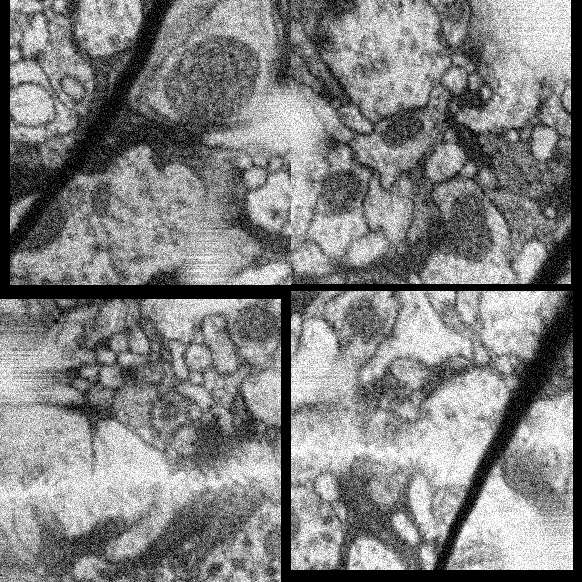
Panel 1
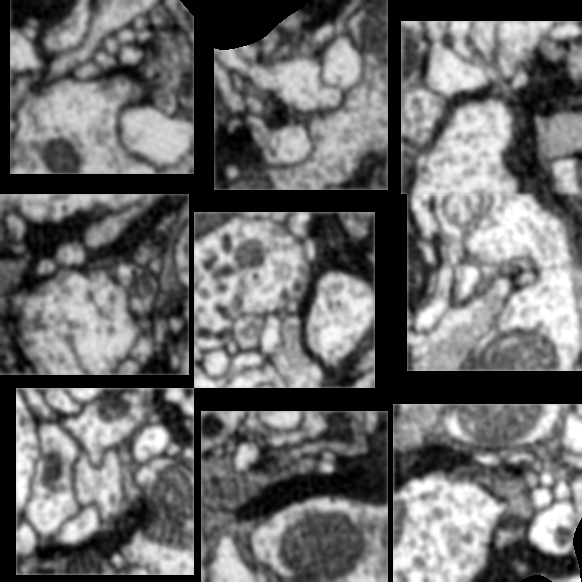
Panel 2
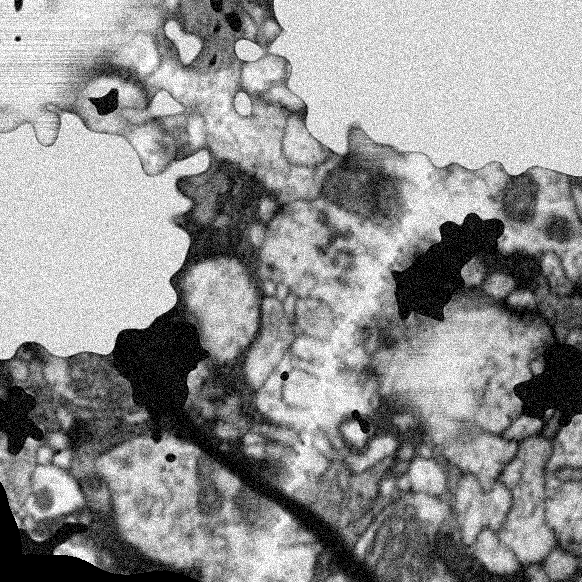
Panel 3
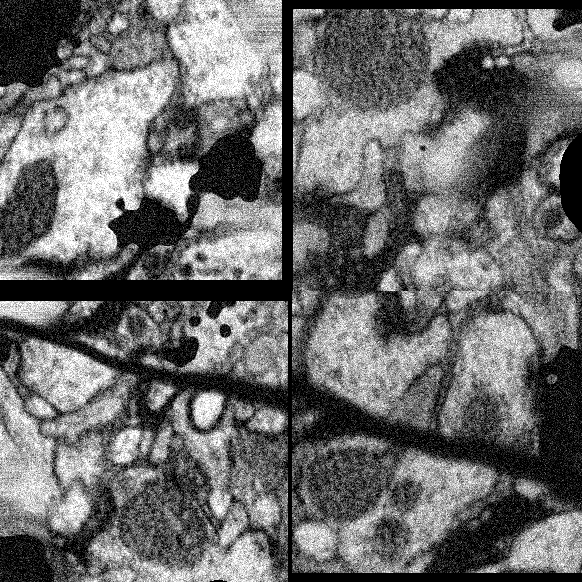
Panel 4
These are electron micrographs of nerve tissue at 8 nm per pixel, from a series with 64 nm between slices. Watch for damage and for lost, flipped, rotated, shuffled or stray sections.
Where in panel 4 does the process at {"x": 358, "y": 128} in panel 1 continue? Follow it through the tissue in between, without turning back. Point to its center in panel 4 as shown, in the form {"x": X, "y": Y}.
{"x": 43, "y": 410}

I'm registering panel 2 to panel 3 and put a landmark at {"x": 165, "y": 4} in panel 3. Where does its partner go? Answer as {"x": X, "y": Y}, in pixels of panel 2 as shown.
{"x": 427, "y": 27}

